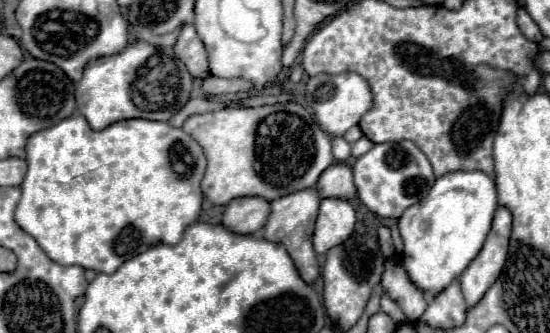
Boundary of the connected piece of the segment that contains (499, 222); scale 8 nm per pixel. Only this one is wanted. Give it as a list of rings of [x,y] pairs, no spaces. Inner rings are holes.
[[[499,207],[495,211],[493,225],[483,249],[459,277],[467,307],[477,305],[483,293],[487,293],[487,289],[497,281],[507,259],[509,235],[511,235],[511,213],[505,207]]]

